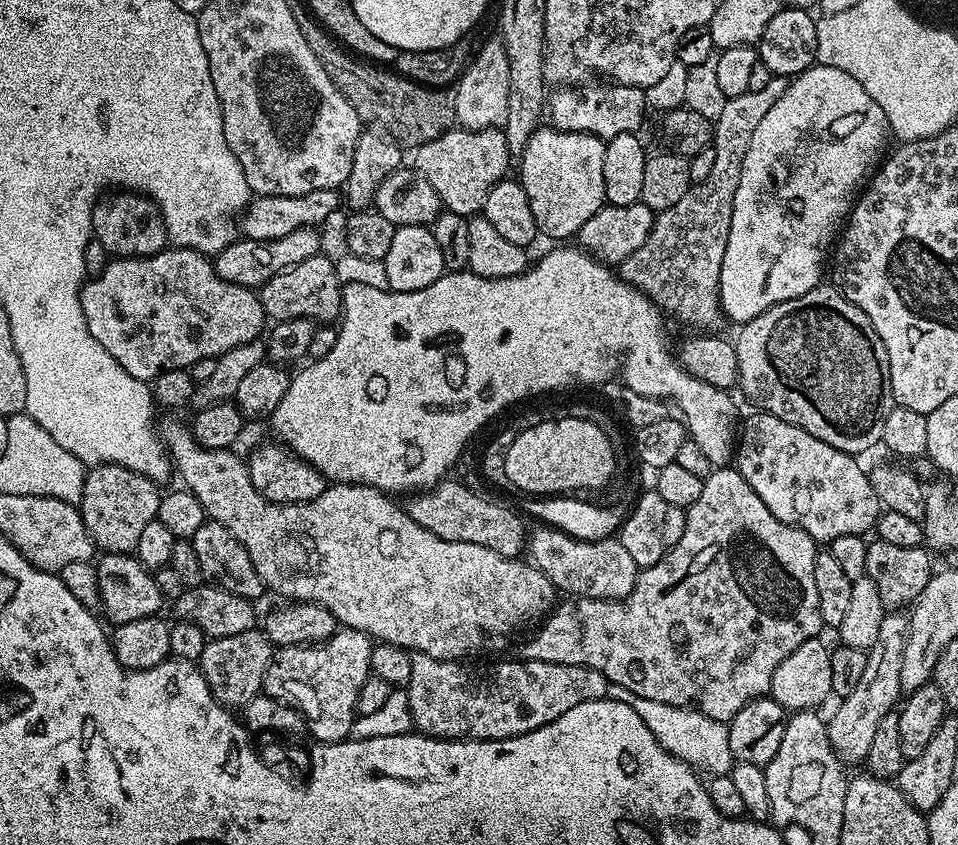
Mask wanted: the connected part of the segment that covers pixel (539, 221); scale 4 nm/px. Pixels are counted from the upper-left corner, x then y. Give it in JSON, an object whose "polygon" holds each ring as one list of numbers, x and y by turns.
{"polygon":[[540,126,529,141,525,150,518,156,520,185,526,190,526,198,530,198,530,211,534,214,537,233,541,237,549,236,552,242,568,242,579,237,582,225,590,222,594,214,603,208,604,183,602,182,602,158,604,157,605,141,599,140,585,132,560,132,551,126]]}

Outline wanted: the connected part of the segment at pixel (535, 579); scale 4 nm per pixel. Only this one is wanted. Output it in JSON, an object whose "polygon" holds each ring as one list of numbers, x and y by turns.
{"polygon":[[168,420,164,425,159,425,158,436,165,449,170,453,175,471,177,473,180,471,180,476,184,479,183,487,187,491,193,492,198,498,198,502,202,502,205,517,210,520,217,520,219,524,226,526,230,530,230,534,234,534,234,538,238,538,238,542,242,542,246,546,246,554,250,554,250,562,254,562,254,570,258,570,258,578,262,578,265,589,272,591,273,588,278,595,288,596,284,598,291,598,296,602,322,606,326,610,330,610,330,614,334,614,337,625,366,632,377,641,393,644,396,648,430,654,430,658,460,660,461,658,475,657,472,656,475,652,484,652,487,648,506,647,508,644,507,636,514,635,519,628,524,628,527,624,533,623,532,625,535,625,541,617,551,613,557,603,558,593,555,586,549,582,546,574,537,570,535,564,531,562,523,564,523,559,494,554,494,550,486,550,486,546,474,546,474,542,446,542,442,538,438,538,438,534,418,526,418,522,414,522,401,505,399,508,392,501,395,499,391,495,379,492,376,488,370,488,365,484,332,484,325,487,324,492,318,494,318,498,314,498,309,504,272,504,262,498,258,494,258,490,254,490,254,486,250,482,250,470,243,455,241,457,235,456,235,451,226,448,210,450,200,447,192,436,191,427,187,423,179,424,176,420]]}

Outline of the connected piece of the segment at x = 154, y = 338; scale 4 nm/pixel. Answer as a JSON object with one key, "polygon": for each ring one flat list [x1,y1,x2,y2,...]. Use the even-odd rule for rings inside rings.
{"polygon":[[168,246,153,256,126,256,107,262,109,264,93,280,91,277,81,287,80,305,86,326,98,346,102,346,130,378,152,382,164,371,191,369,194,362,226,354,257,339,259,332,265,331,266,317,259,295,251,288,218,278,215,263,193,248]]}

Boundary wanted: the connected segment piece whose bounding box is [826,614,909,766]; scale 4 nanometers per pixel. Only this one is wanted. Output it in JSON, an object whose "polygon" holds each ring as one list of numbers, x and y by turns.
{"polygon":[[904,614,885,615,882,627,878,630,878,642,867,649,862,682,858,682,858,686,854,686,854,690,850,690,850,694,837,703,840,705,833,710,832,717,827,717,830,746,841,765,849,766,848,764,856,764,859,760,860,763,867,761,870,742,878,730,878,722,882,722,884,715,893,711,901,699,902,654,908,637,908,622,909,617]]}

